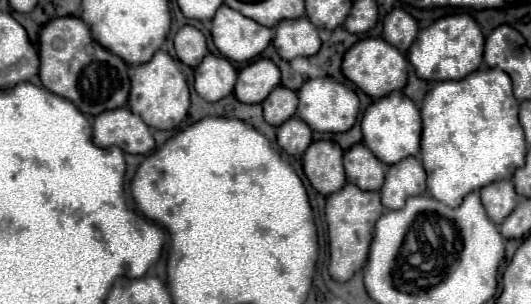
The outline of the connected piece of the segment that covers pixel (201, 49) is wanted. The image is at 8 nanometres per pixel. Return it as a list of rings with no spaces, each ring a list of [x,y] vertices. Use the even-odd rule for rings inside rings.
[[[186,24],[178,30],[178,34],[174,36],[174,48],[176,48],[176,56],[192,68],[198,66],[202,62],[202,58],[208,54],[204,34],[190,24]]]

